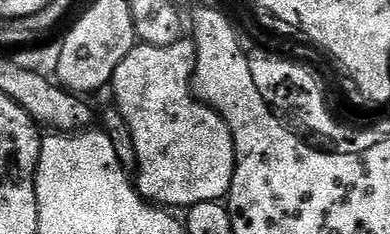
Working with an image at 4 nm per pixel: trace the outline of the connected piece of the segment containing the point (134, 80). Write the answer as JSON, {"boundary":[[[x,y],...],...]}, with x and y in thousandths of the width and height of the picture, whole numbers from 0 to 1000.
{"boundary":[[[464,167],[441,197],[351,188],[346,209],[303,269],[282,350],[282,385],[297,410],[295,462],[305,466],[344,594],[351,645],[354,748],[344,786],[372,863],[400,885],[472,876],[490,885],[531,859],[572,863],[585,838],[600,731],[605,650],[590,543],[521,432],[503,419],[492,333],[503,303],[503,184]]]}

